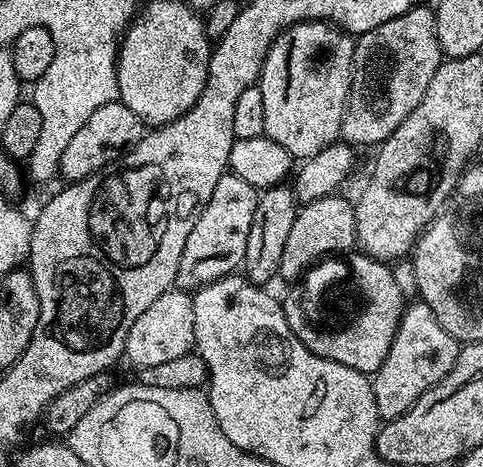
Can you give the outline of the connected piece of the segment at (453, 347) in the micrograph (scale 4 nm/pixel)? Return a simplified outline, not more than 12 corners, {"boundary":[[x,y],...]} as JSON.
{"boundary":[[410,303],[371,376],[378,417],[411,410],[455,366],[459,342]]}

